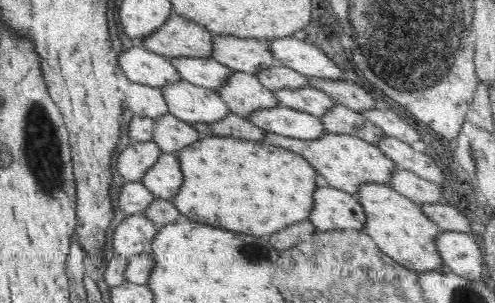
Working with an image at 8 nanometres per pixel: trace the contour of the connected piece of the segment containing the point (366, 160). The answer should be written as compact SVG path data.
M326 131L318 139L305 140L266 132L264 141L301 155L317 175L326 179L328 185L352 195L356 195L358 188L367 183L388 184L391 173L396 169L392 159L386 157L377 145L353 135Z

